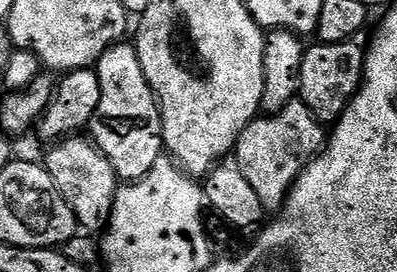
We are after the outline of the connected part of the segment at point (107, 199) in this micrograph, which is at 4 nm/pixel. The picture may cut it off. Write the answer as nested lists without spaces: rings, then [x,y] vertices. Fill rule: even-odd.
[[[72,134],[52,143],[50,148],[51,153],[48,154],[47,160],[45,159],[45,167],[49,178],[53,178],[54,184],[57,185],[57,190],[61,190],[61,198],[69,202],[69,210],[73,210],[84,233],[102,233],[110,221],[115,195],[121,187],[113,162],[109,162],[105,154],[101,154],[94,140],[83,134]]]

